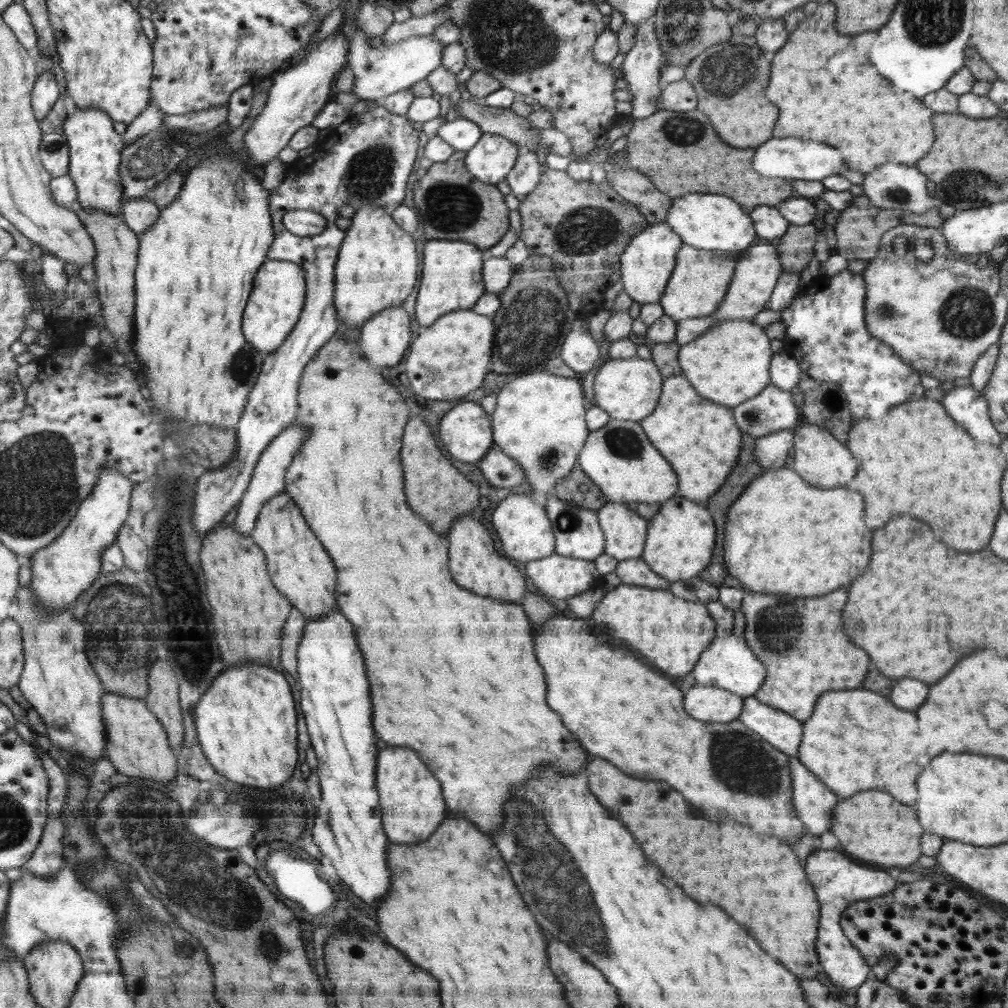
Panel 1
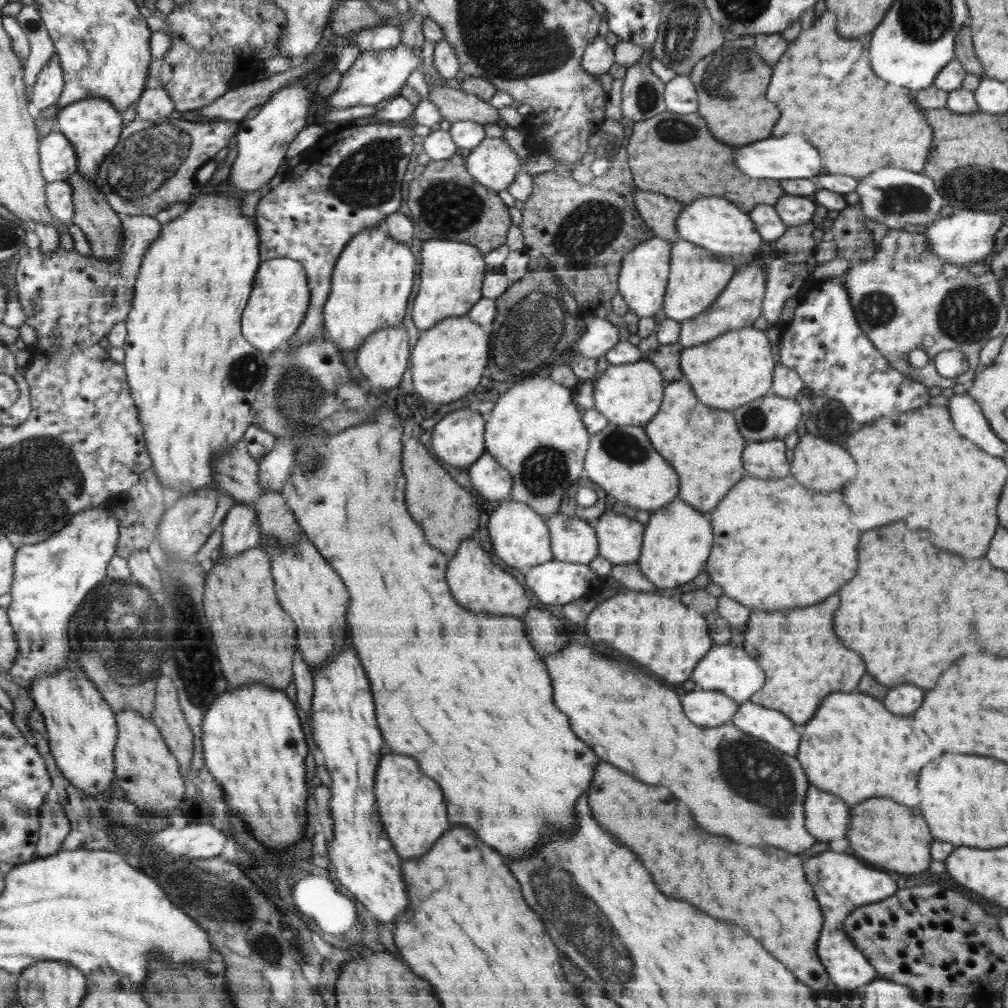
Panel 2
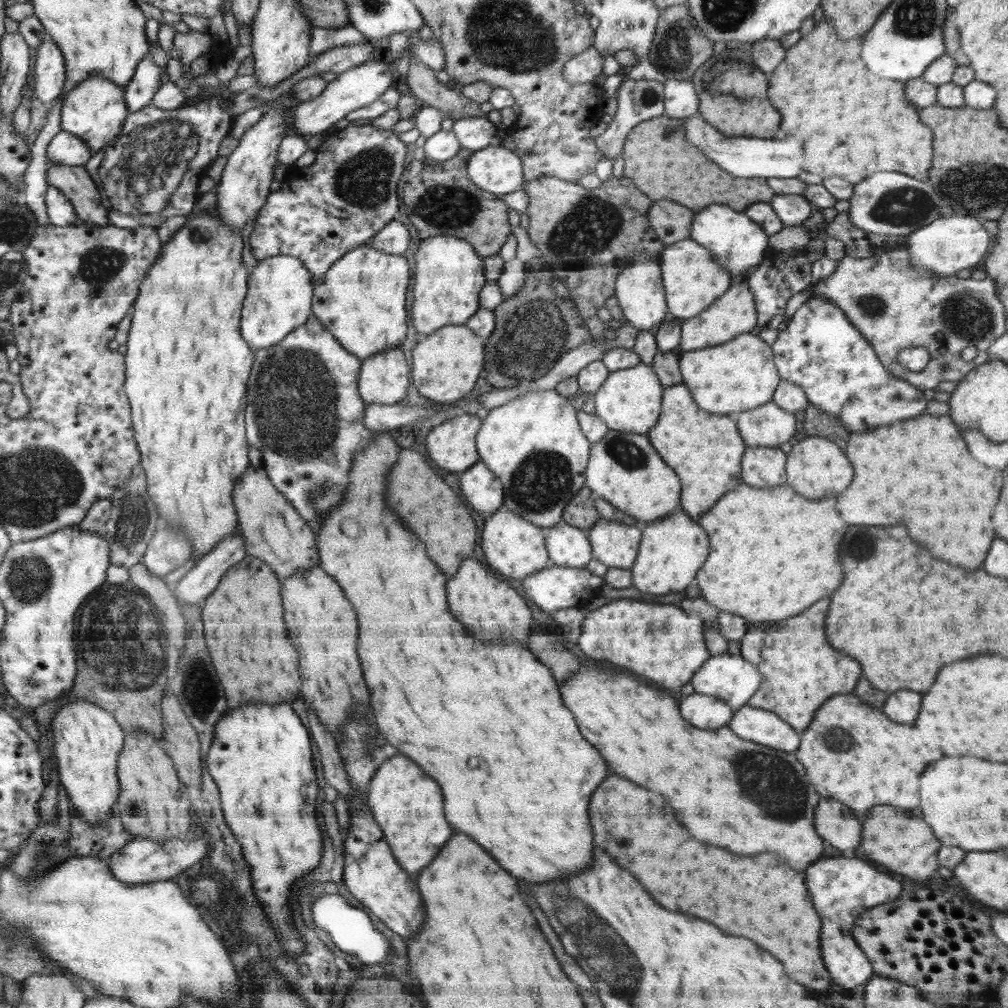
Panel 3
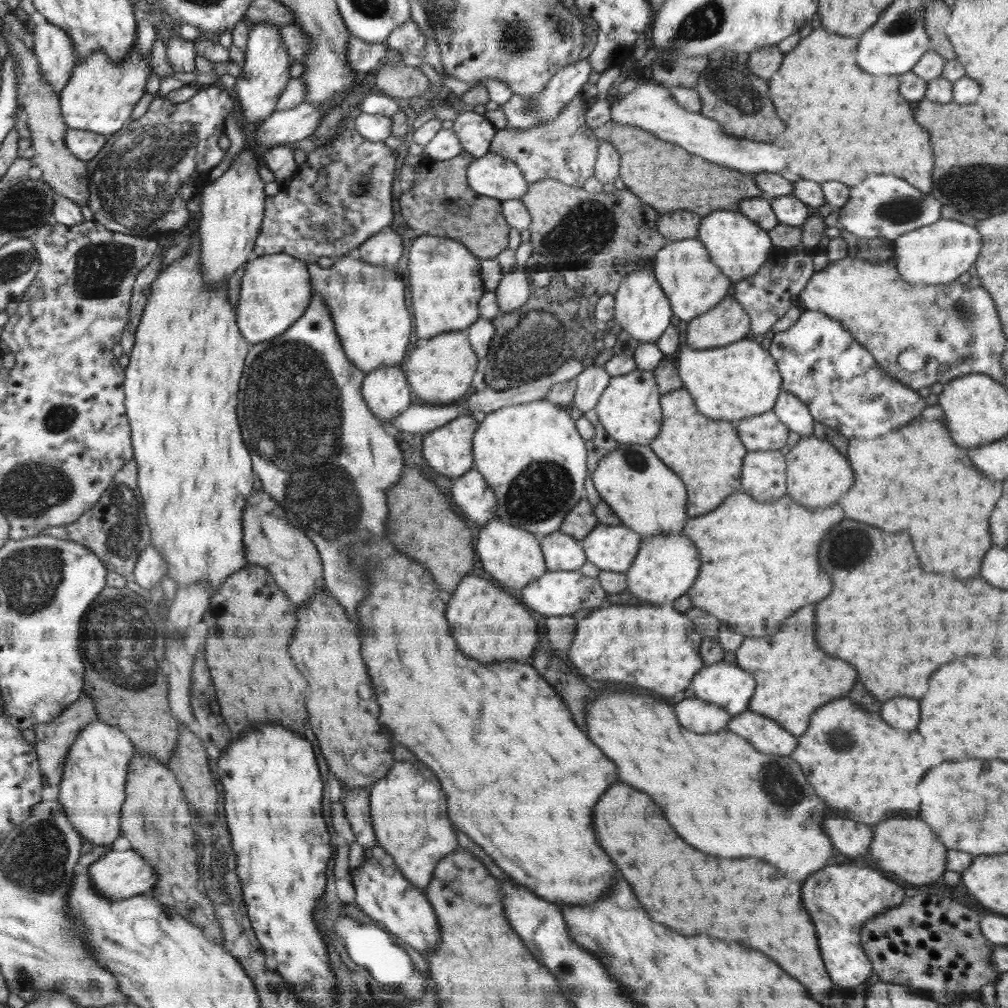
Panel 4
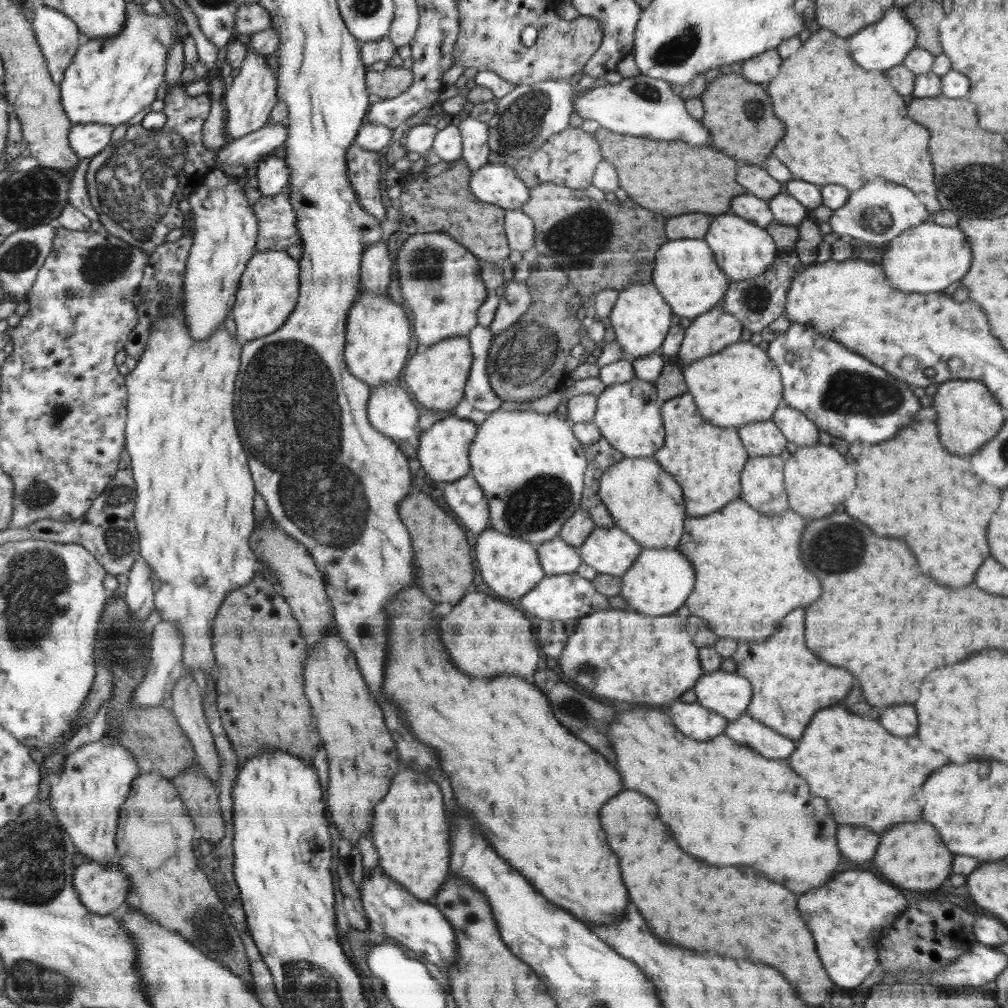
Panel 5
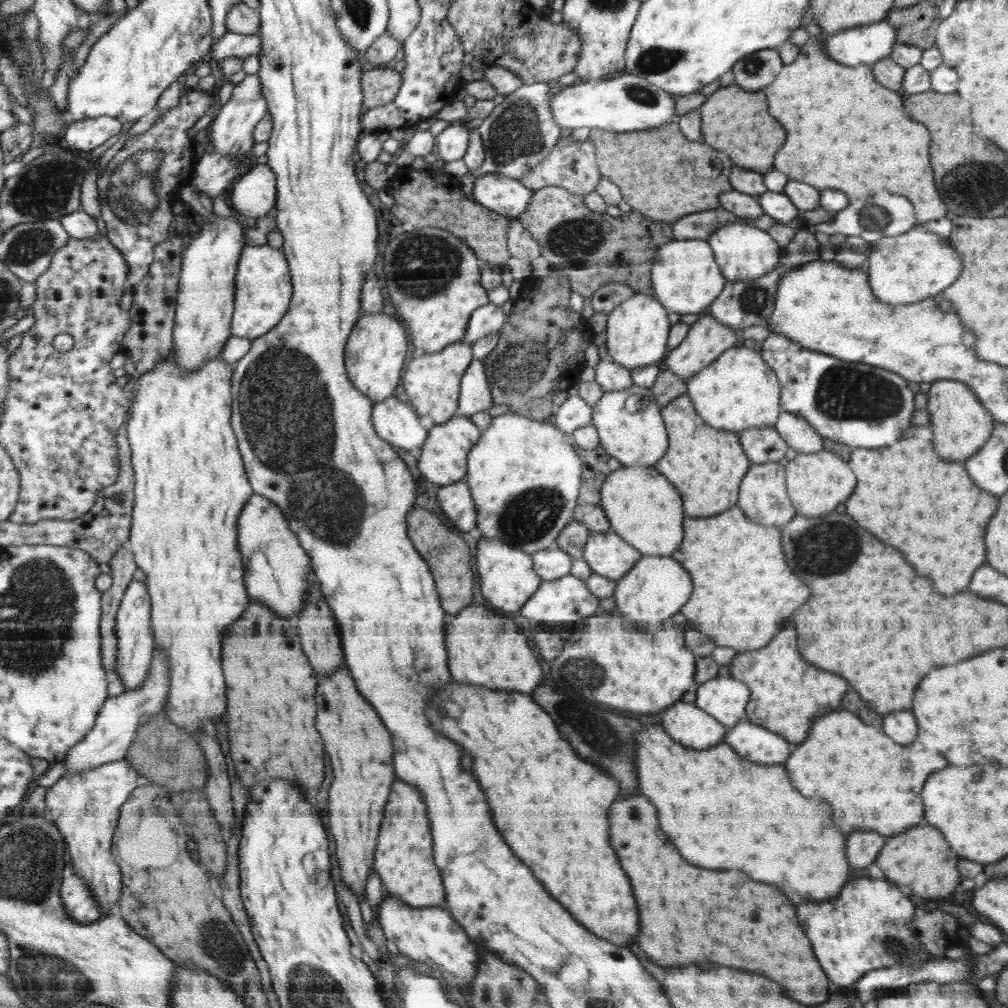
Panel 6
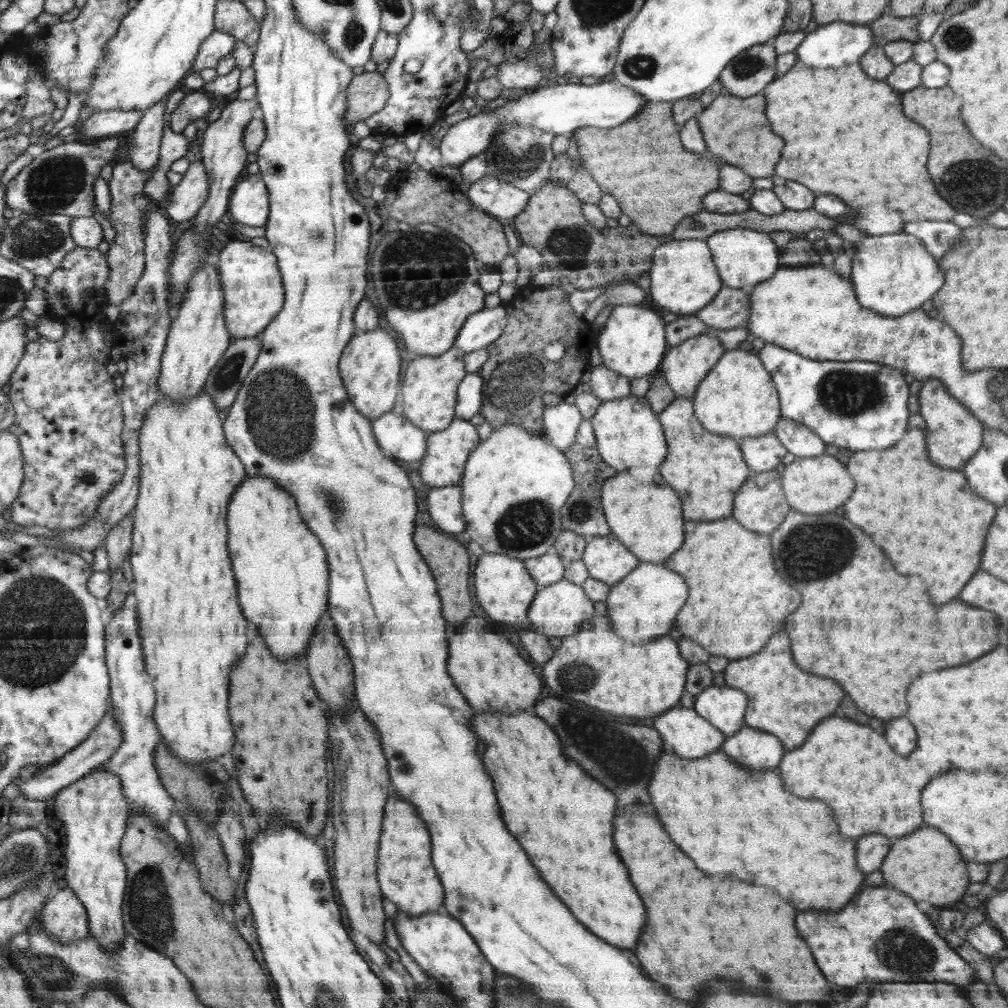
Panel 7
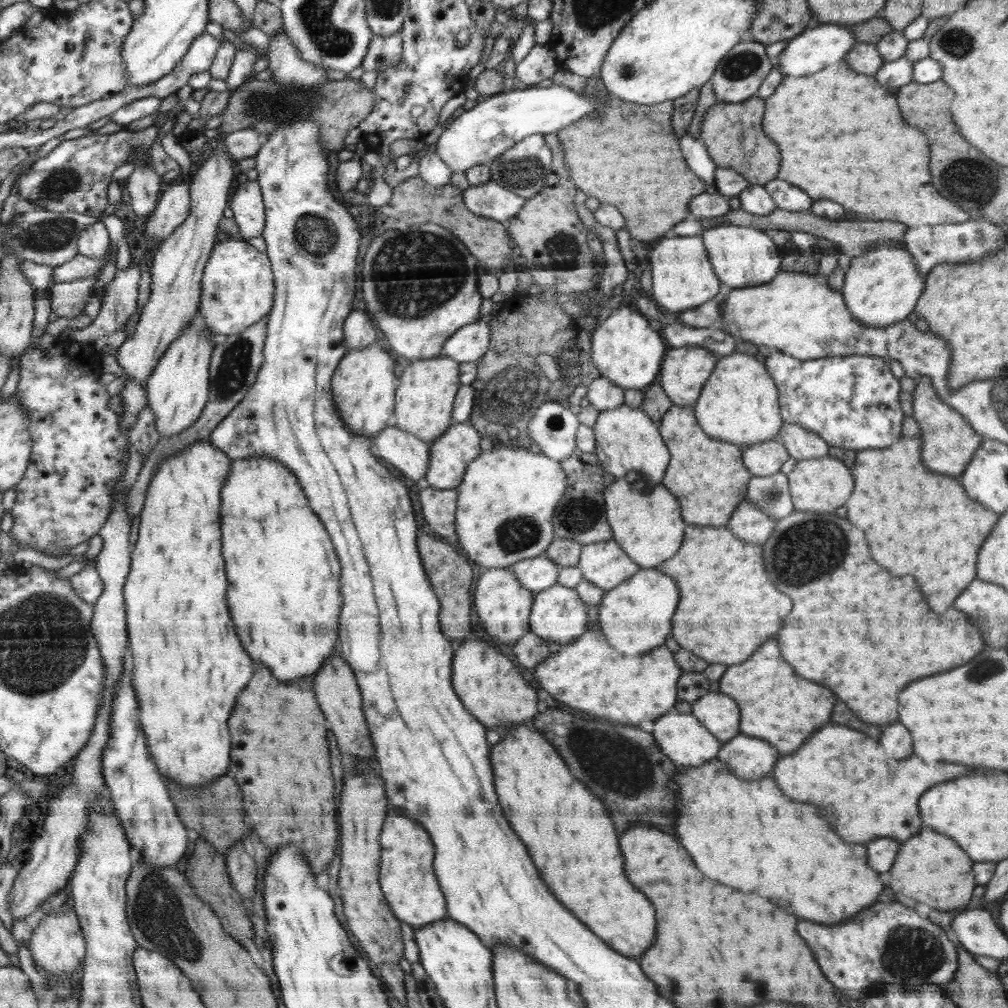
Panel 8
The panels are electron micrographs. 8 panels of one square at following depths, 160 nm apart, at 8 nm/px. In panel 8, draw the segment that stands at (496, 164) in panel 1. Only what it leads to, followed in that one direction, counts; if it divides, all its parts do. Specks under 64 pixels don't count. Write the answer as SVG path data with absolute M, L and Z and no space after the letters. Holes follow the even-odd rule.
M489 181L464 190L464 202L472 214L507 223L523 209L527 200L500 183Z

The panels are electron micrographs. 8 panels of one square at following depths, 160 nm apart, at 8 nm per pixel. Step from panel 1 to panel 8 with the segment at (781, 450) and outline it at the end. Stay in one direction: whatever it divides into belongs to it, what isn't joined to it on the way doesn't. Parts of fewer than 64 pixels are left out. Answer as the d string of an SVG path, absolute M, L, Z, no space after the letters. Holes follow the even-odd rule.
M745 498L731 514L727 527L744 542L764 544L776 526L775 518L770 518Z

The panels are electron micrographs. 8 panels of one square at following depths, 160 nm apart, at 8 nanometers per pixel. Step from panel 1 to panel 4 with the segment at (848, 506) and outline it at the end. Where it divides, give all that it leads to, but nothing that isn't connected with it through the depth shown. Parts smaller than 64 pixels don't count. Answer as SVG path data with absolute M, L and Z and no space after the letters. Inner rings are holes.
M742 490L725 498L708 514L689 518L682 531L696 545L704 566L704 572L700 566L700 574L687 590L692 607L703 608L745 637L776 634L783 620L792 616L798 608L820 602L830 594L832 582L818 566L818 546L826 532L842 518L844 512L836 504L826 510L808 510L787 494L776 502L758 502Z

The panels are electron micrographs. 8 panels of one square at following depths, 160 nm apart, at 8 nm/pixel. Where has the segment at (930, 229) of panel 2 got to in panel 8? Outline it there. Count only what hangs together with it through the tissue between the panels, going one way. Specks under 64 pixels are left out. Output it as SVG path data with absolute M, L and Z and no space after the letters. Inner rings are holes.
M878 241L866 254L851 257L844 278L840 291L848 312L852 319L868 326L888 326L907 319L925 287L925 277L919 274L905 244L890 241Z

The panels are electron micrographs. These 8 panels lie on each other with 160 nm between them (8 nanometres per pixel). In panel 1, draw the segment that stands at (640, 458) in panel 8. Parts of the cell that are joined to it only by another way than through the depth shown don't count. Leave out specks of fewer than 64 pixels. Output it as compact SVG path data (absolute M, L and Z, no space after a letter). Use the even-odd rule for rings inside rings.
M638 356L627 359L609 359L594 372L595 405L610 415L611 419L639 422L656 408L661 392L663 376L656 363Z

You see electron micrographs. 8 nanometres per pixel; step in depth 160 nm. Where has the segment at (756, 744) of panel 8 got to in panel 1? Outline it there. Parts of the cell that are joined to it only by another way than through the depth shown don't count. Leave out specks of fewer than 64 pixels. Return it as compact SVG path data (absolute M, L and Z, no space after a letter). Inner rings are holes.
M750 696L743 699L743 709L737 720L784 754L797 756L803 724L788 713Z

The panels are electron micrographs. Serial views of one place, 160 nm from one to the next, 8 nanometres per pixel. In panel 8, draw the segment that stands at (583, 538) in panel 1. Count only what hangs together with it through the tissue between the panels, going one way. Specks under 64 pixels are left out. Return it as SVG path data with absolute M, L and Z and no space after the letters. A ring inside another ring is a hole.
M544 555L517 562L510 566L518 581L534 593L550 589L559 580L560 566Z

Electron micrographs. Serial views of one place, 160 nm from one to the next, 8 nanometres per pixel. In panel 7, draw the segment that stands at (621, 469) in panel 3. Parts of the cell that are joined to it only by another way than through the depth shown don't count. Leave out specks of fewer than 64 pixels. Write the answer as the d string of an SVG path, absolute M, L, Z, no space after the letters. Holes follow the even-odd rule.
M626 472L614 475L604 482L602 509L612 534L627 546L640 562L664 563L684 542L685 520L682 518L680 498L670 486L662 486L658 481L656 486L642 486Z

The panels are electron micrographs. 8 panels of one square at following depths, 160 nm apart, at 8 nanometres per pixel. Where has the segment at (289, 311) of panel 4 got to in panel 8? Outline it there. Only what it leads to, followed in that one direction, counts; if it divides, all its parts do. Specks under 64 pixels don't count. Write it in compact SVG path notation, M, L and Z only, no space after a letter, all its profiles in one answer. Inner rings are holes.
M231 237L216 246L204 270L199 316L212 332L225 335L243 333L270 314L274 291L275 280L266 254L258 252L246 239Z

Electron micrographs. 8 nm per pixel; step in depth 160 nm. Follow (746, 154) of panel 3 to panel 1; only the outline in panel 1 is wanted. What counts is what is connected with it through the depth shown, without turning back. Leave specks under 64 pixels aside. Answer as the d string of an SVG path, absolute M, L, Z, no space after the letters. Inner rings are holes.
M770 138L768 142L756 148L752 168L762 176L818 181L832 175L839 175L842 170L846 170L844 158L838 156L836 148L820 142L802 142L798 138Z

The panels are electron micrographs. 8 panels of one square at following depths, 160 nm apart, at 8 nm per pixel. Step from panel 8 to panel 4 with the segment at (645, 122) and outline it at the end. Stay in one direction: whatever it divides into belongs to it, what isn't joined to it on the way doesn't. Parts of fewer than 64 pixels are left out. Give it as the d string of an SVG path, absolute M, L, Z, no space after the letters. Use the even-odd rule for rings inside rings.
M610 120L592 131L598 140L611 142L620 155L619 177L624 184L642 202L648 202L654 210L658 210L659 215L670 210L692 210L700 216L722 210L736 212L742 201L762 197L762 191L754 183L755 173L741 173L739 170L728 170L724 166L710 164L708 160L696 158L688 154L684 148L660 140L651 132L637 126L616 124Z

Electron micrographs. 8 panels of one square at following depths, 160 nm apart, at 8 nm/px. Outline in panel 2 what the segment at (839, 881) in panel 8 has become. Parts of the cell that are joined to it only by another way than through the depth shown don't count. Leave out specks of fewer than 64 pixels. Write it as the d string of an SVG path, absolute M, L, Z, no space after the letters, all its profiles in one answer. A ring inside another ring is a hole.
M570 638L569 644L562 650L555 654L547 654L542 660L554 683L556 706L560 706L564 714L568 714L570 726L576 732L576 736L584 740L594 750L594 754L600 756L600 760L614 764L616 768L632 774L640 782L668 786L668 790L690 808L696 824L712 834L728 836L730 840L746 846L760 846L762 842L772 844L782 850L788 850L790 854L802 854L817 841L804 826L804 798L808 790L808 780L795 756L778 752L774 746L768 746L766 741L762 750L761 738L742 732L731 722L716 728L694 726L684 716L678 694L660 686L642 670L632 668L626 662L616 662L606 656L594 654L590 648L580 646L574 640L576 638Z

